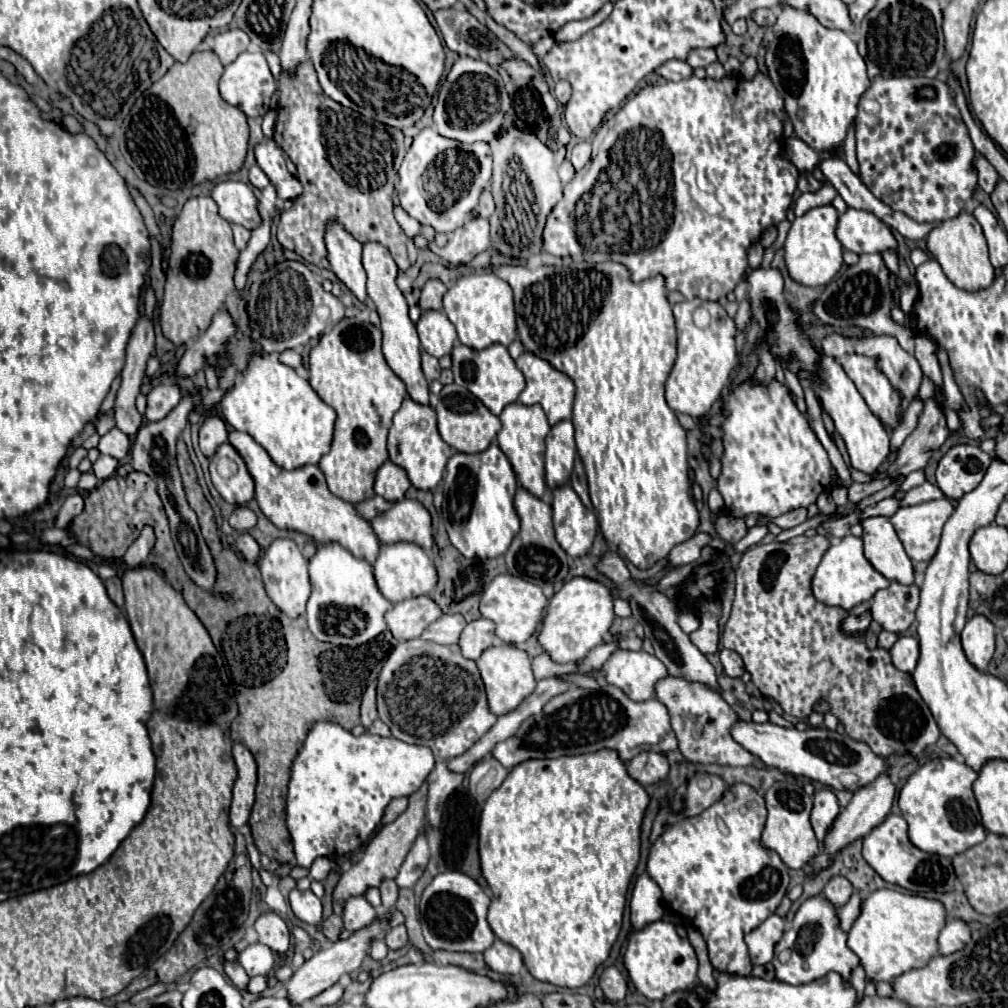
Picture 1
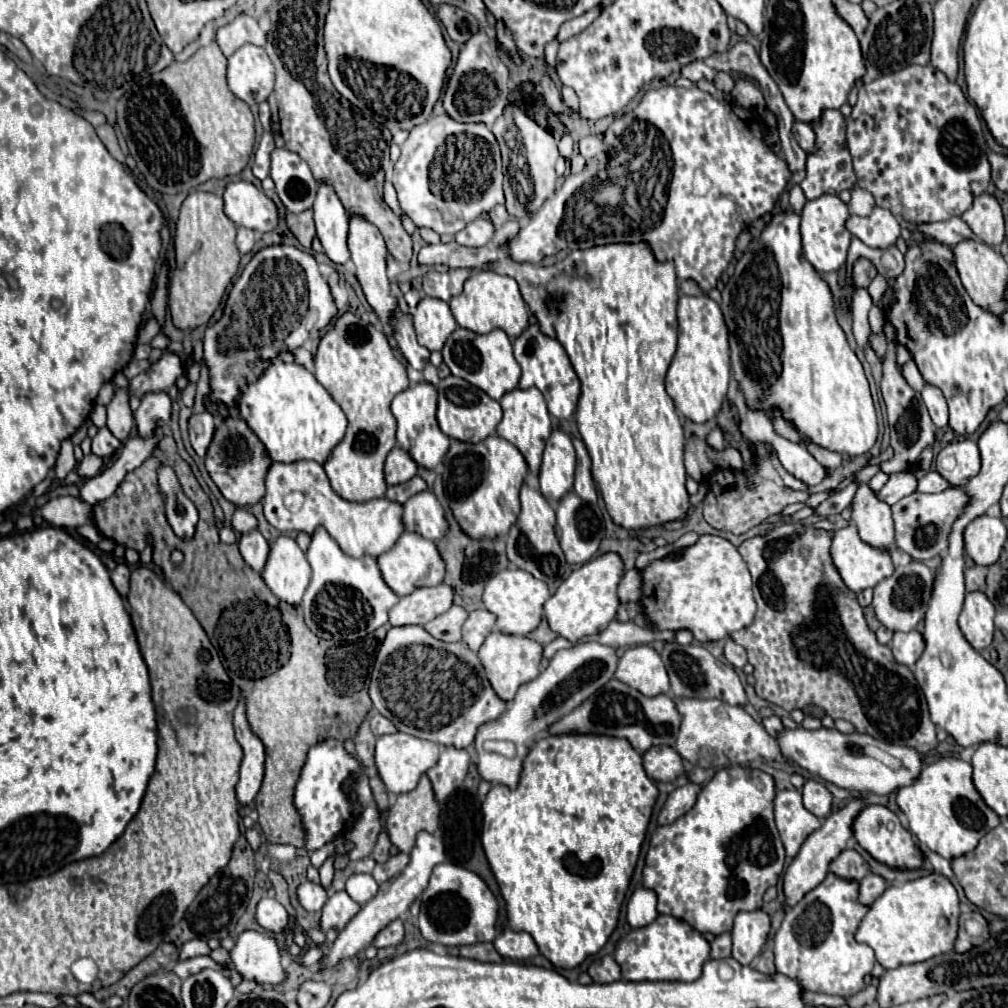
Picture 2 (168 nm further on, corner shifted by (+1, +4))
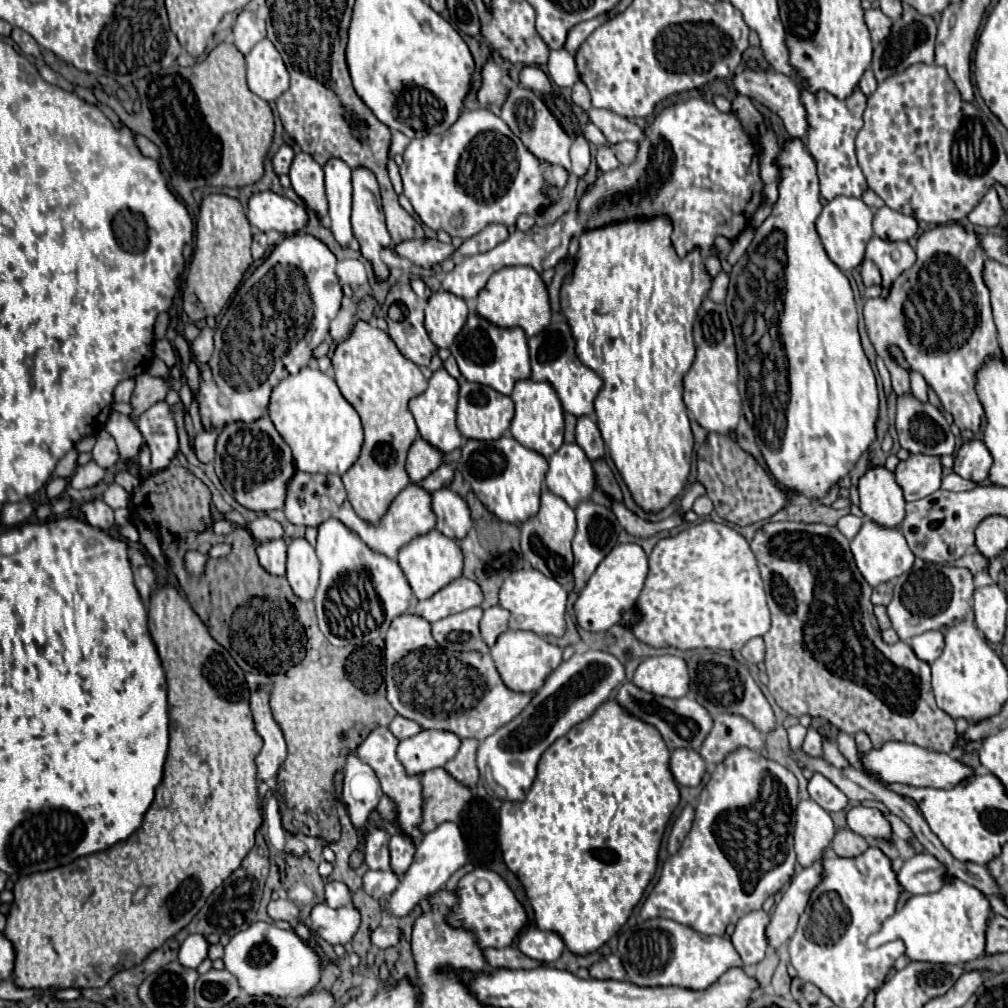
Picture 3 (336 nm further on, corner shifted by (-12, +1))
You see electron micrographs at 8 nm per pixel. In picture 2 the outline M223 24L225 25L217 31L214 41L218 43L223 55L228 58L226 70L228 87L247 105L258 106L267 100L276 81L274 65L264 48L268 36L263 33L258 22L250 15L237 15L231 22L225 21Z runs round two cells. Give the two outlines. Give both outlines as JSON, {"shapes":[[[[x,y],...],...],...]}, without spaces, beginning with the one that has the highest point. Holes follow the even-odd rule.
{"shapes":[[[[237,15],[231,22],[223,22],[223,27],[217,31],[214,41],[218,43],[225,57],[233,55],[245,43],[265,46],[267,35],[263,33],[258,22],[250,15]]],[[[245,43],[228,57],[226,70],[229,89],[249,106],[267,100],[274,89],[276,74],[264,46]]]]}

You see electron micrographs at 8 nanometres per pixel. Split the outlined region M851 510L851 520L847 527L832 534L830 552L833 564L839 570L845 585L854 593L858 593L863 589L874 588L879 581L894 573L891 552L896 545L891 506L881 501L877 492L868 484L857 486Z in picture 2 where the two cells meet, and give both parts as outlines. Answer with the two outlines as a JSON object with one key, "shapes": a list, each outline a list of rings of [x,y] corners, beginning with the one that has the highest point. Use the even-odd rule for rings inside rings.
{"shapes":[[[[868,484],[857,486],[851,510],[850,522],[857,526],[862,541],[889,552],[894,550],[896,545],[891,506],[881,501]]],[[[852,522],[844,529],[834,531],[830,552],[833,564],[839,570],[843,582],[854,593],[863,591],[863,589],[874,588],[879,581],[890,577],[894,573],[891,552],[887,549],[873,547],[862,541],[858,535],[857,526]]]]}

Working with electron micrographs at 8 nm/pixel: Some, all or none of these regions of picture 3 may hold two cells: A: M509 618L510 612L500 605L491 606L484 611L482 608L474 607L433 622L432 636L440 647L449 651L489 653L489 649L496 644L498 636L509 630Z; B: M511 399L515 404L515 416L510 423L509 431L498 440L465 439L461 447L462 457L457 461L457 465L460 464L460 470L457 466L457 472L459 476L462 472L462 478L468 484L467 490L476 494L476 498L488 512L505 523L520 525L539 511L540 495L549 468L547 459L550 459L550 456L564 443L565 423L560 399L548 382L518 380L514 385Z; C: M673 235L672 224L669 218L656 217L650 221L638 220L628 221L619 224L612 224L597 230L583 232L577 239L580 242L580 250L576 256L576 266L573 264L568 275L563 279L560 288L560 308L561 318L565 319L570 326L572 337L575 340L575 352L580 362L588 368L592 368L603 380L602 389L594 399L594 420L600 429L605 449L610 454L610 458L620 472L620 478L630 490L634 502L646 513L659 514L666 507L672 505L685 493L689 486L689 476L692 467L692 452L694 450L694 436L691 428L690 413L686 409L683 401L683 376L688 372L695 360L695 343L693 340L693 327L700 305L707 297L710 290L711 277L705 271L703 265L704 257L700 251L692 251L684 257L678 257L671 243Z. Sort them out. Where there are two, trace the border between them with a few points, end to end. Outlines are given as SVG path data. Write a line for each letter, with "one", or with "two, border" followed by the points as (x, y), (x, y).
A: two, border (483, 611), (478, 622), (478, 628), (481, 639), (488, 649)
B: two, border (508, 431), (517, 441), (537, 451), (546, 459)
C: one

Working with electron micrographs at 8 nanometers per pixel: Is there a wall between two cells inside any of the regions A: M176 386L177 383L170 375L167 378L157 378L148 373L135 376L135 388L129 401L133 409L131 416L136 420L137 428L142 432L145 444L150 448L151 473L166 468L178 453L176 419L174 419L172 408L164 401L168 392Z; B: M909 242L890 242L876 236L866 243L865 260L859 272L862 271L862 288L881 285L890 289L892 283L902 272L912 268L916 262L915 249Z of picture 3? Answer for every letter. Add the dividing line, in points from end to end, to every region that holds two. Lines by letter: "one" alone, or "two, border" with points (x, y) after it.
A: two, border (163, 401), (156, 401), (135, 419)
B: two, border (865, 259), (868, 258), (879, 270), (881, 284)

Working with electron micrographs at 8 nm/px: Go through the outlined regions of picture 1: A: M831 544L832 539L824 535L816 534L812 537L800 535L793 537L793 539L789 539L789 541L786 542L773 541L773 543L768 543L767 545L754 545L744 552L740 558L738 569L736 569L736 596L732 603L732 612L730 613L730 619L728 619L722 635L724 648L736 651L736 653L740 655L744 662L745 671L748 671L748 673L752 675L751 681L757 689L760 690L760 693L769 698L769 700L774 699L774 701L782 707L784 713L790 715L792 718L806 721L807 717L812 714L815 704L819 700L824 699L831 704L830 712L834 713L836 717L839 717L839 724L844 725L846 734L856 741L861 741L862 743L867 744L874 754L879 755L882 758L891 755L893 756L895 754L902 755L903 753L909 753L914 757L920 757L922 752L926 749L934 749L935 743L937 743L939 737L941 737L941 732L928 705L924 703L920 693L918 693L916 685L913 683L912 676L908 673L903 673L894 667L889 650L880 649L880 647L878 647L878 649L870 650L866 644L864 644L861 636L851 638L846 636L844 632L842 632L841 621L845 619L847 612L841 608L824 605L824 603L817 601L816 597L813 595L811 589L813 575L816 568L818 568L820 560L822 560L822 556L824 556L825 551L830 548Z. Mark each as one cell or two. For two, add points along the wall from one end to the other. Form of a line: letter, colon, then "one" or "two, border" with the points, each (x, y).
A: one

